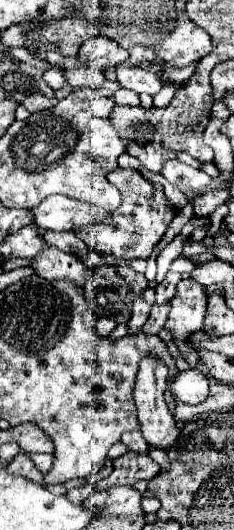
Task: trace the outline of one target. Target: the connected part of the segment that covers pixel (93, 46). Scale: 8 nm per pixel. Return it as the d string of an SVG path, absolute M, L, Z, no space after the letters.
M96 36L96 38L88 40L88 42L80 48L78 56L80 56L80 60L90 62L90 64L96 62L98 58L106 58L106 60L110 60L110 62L124 62L124 60L130 56L130 52L124 50L124 48L122 48L120 44L116 44L114 40L106 38L106 36Z

